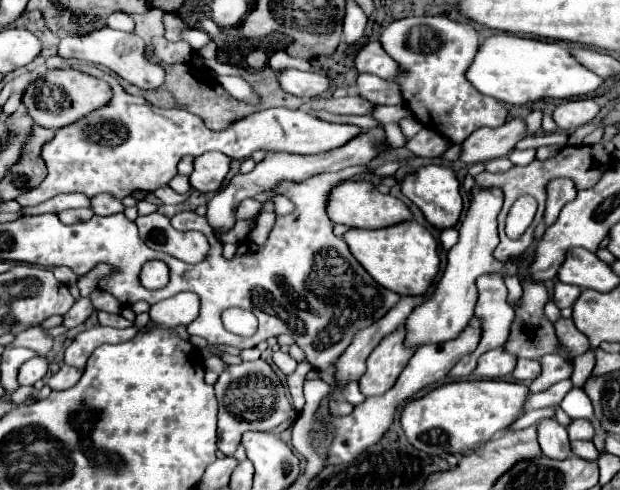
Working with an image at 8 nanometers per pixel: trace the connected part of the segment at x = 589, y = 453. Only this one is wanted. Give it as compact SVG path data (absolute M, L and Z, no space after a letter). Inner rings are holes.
M571 441L571 451L575 457L581 457L581 459L593 459L595 461L599 457L599 453L591 441Z

